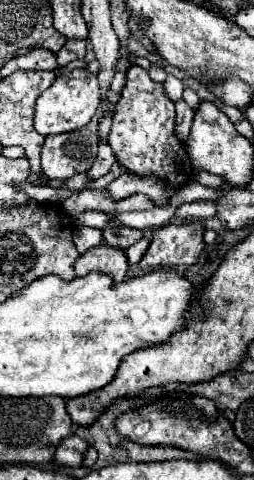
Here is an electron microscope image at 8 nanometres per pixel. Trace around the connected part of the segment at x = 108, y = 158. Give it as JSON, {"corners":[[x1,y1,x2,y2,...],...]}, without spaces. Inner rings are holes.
{"corners":[[100,139,100,149,98,149,98,159,94,161,92,169,88,169,88,177,90,179,98,179,102,175,106,175,112,167,112,163,116,161,114,153,112,153,112,147,108,145,106,139]]}

